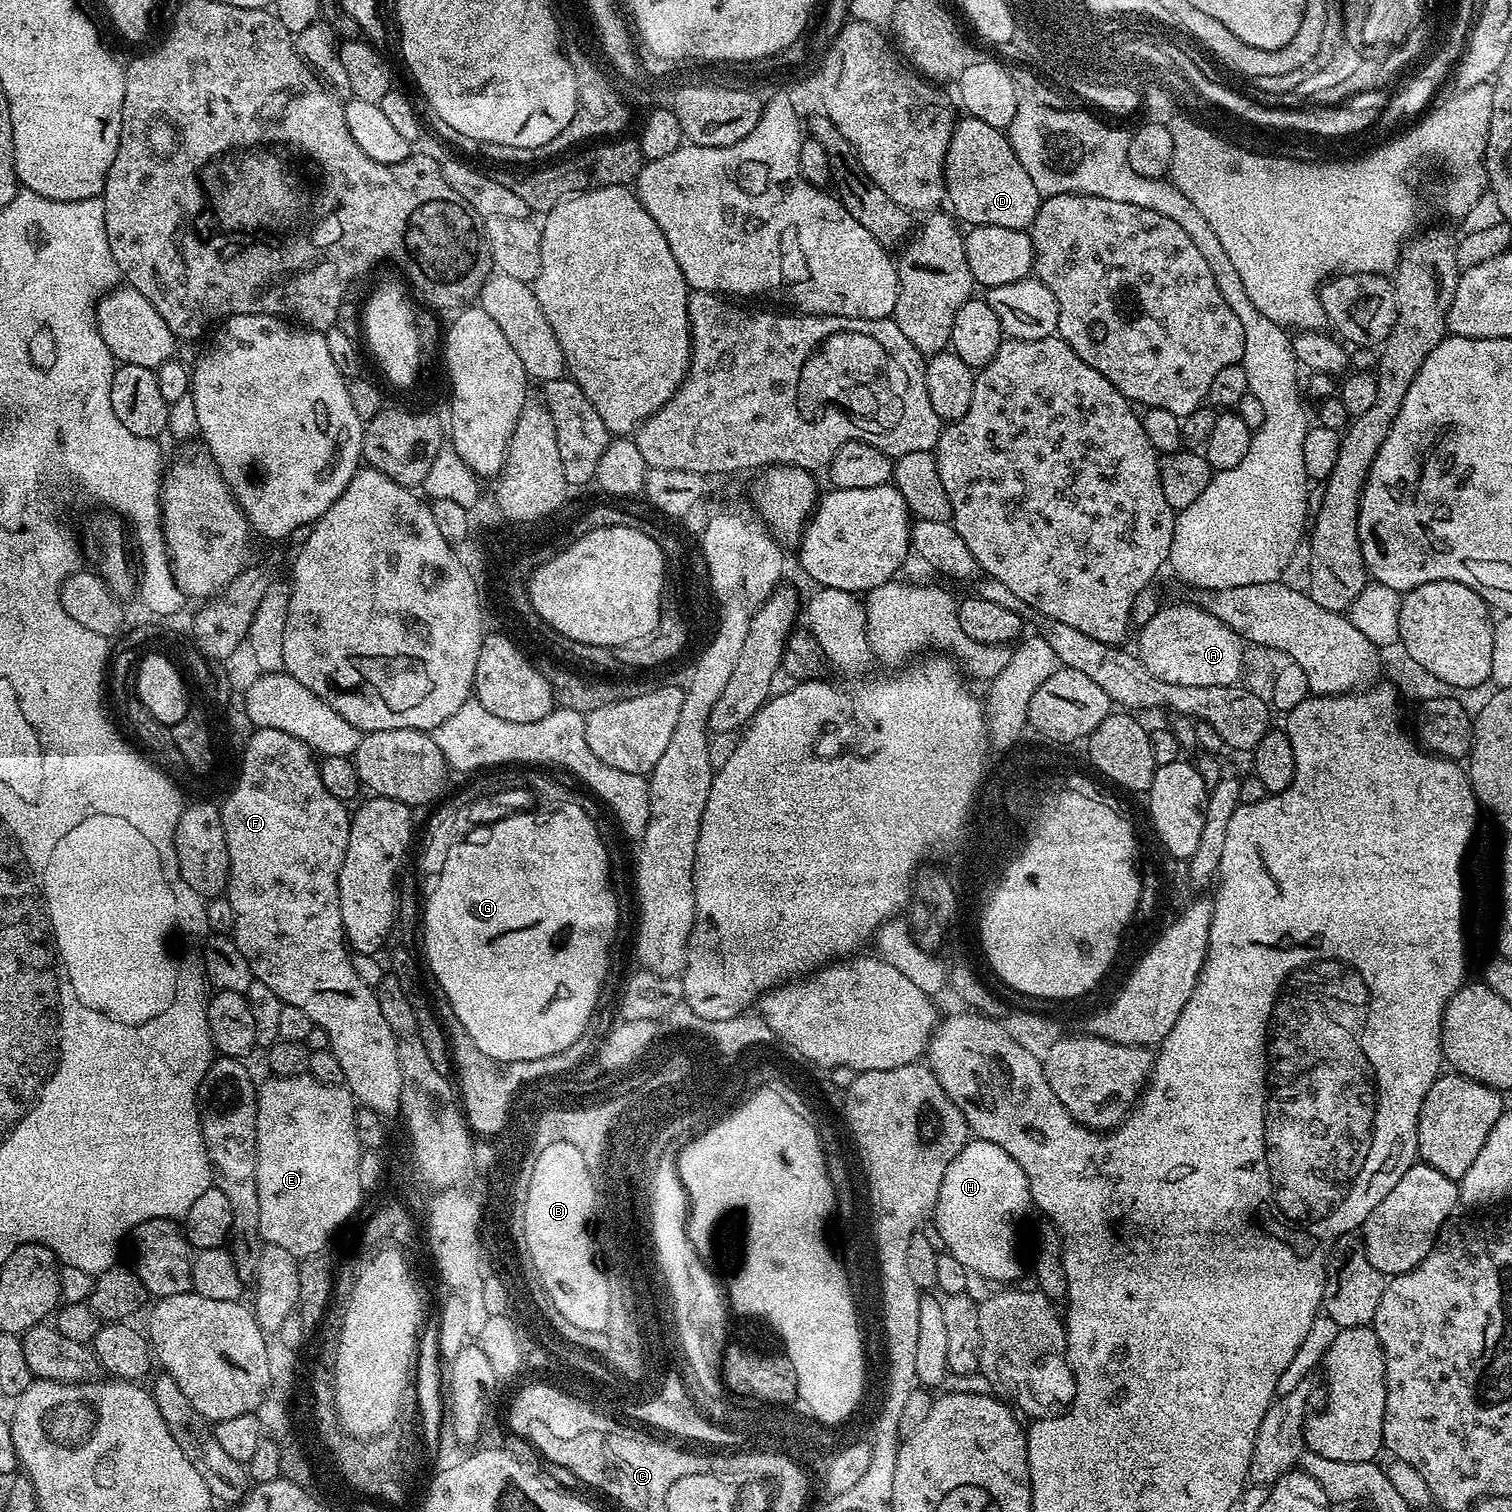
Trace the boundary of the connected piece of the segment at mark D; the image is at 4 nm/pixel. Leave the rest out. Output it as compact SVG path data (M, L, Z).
M970 115L955 123L945 154L944 184L955 219L965 220L968 226L985 224L1024 230L1040 209L1040 192L1030 182L1030 174L1022 170L1022 162L1018 162L1018 154L1014 154L1007 135Z

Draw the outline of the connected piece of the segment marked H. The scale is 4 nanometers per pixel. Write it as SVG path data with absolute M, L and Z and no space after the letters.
M974 1138L965 1144L947 1166L934 1209L934 1228L947 1253L957 1258L969 1273L998 1282L1008 1282L1016 1279L1022 1270L1016 1254L1014 1218L1030 1203L1029 1180L1023 1173L1022 1166L1000 1146Z

